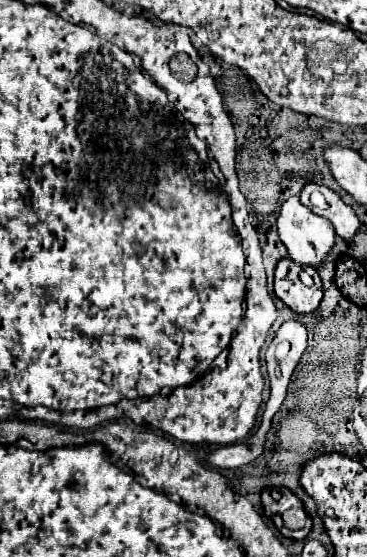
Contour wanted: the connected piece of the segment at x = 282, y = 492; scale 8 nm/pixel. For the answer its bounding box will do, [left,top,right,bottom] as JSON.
[262,487,312,539]

